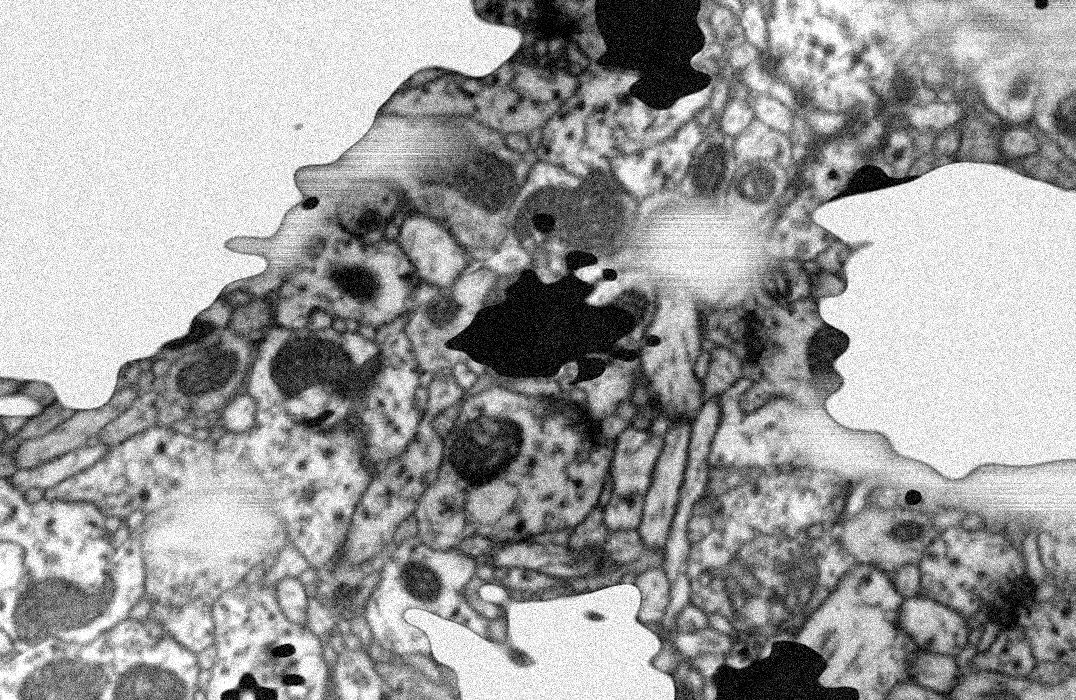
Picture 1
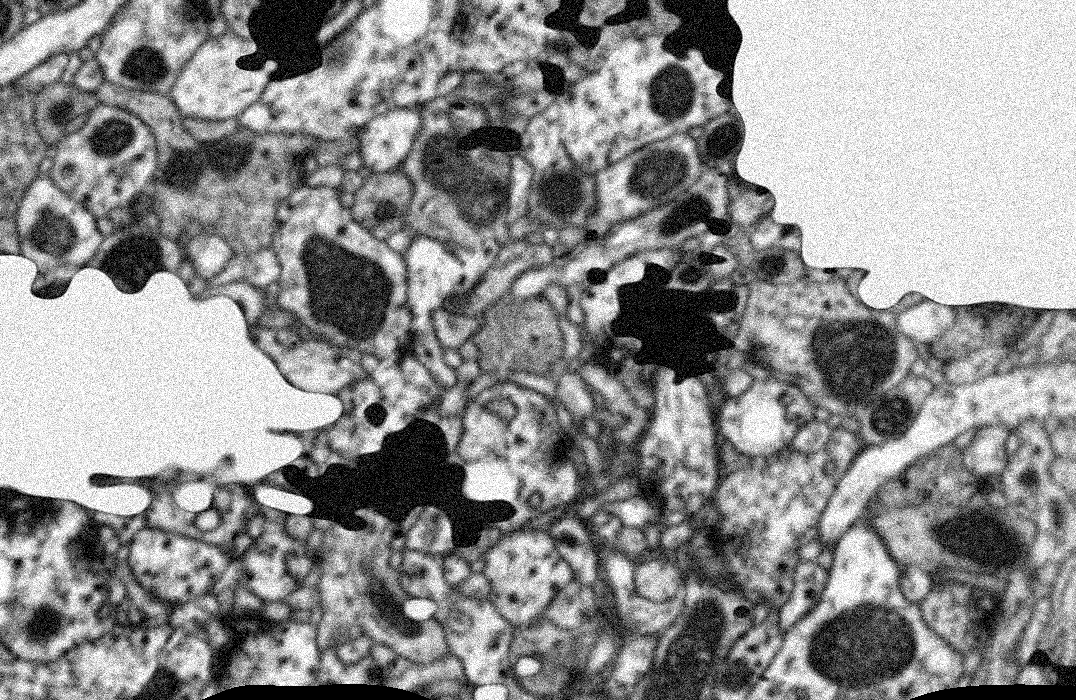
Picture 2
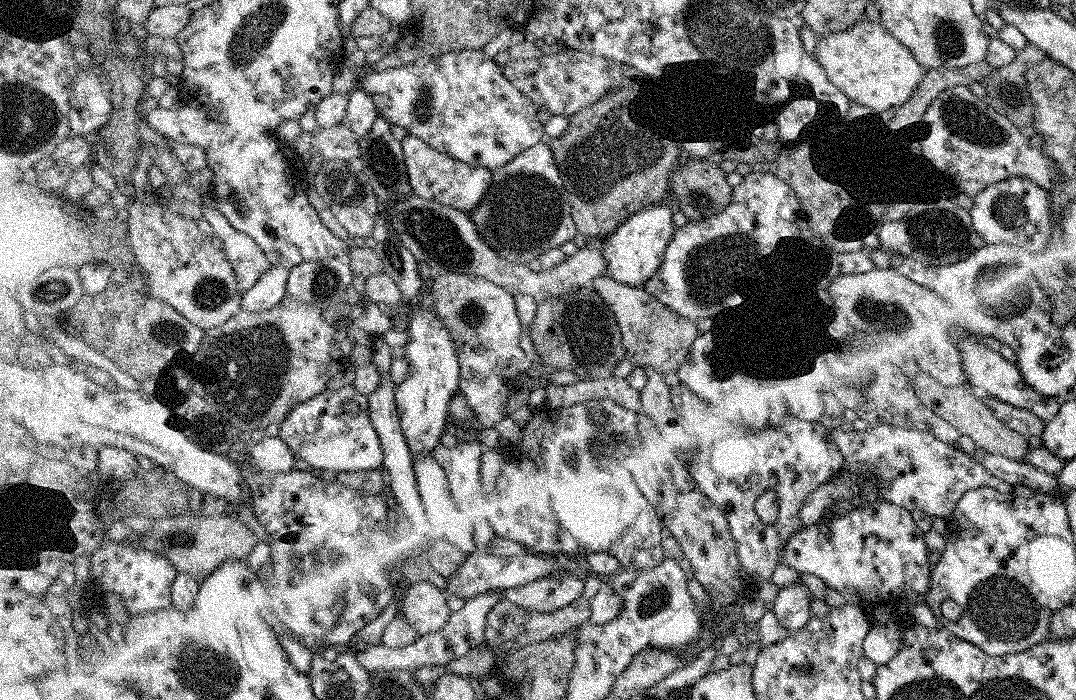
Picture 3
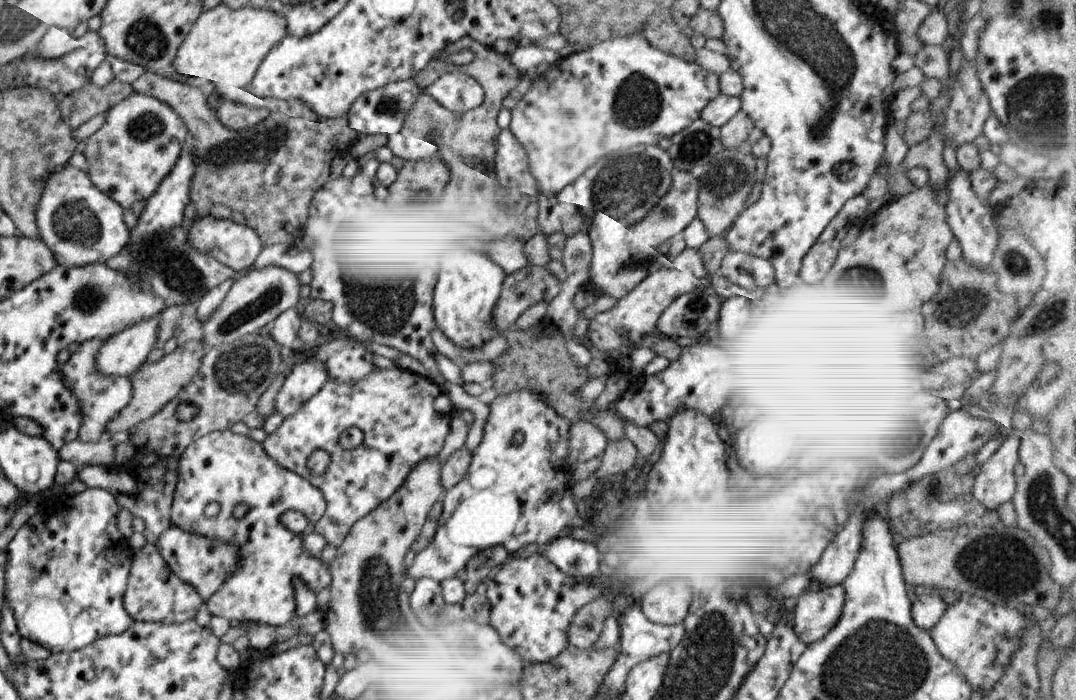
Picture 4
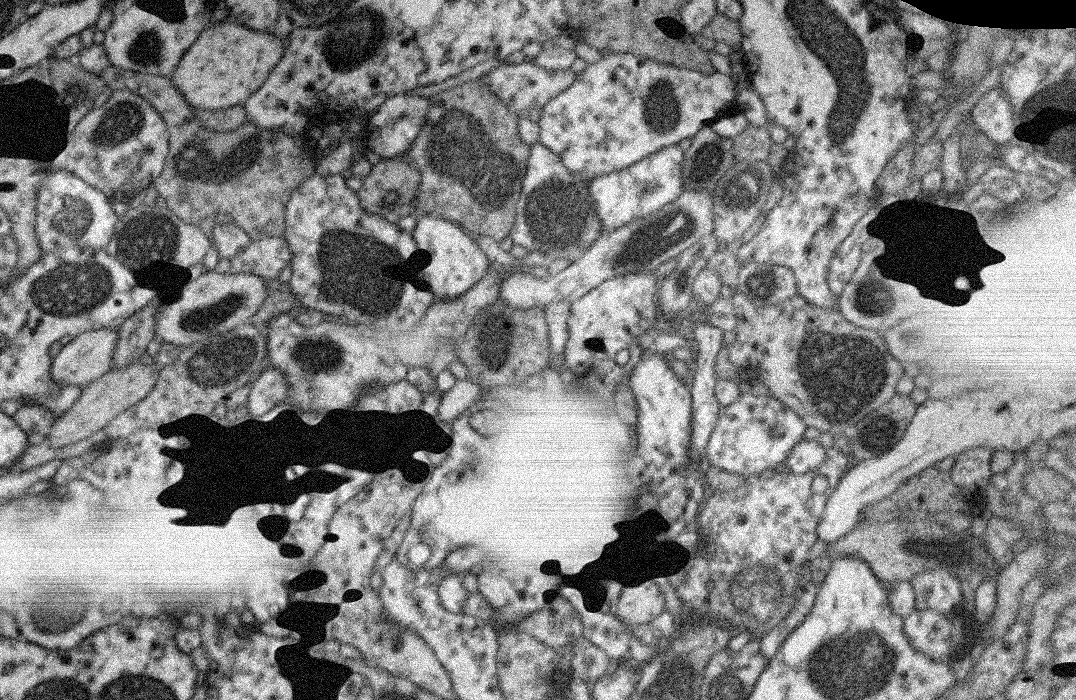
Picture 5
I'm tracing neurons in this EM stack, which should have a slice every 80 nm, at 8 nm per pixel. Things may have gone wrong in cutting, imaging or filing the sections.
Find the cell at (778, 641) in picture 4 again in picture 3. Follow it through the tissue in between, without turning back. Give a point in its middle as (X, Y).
(340, 688)

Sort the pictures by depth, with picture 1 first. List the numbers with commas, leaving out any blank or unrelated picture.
1, 3, 5, 2, 4

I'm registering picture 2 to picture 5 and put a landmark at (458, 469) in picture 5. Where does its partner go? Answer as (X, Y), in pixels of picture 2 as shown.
(470, 453)

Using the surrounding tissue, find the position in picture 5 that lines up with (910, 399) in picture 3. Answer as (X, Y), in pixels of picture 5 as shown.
(154, 395)

